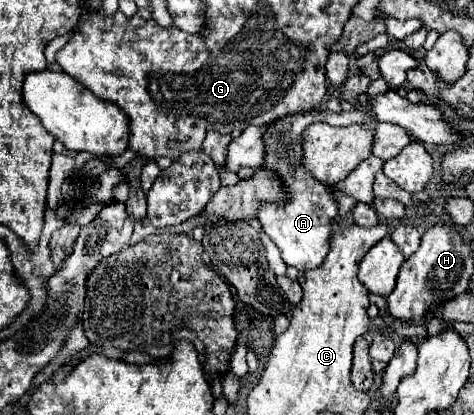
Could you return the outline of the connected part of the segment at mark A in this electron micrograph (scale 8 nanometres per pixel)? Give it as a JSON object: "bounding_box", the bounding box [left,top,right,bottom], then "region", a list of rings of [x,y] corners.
{"bounding_box":[258,110,368,272],"region":[[[364,110],[350,112],[310,112],[310,116],[286,116],[286,120],[278,120],[266,130],[266,166],[274,168],[282,182],[286,184],[290,196],[286,206],[276,206],[270,202],[262,202],[258,210],[258,220],[264,226],[264,232],[272,238],[272,242],[282,252],[286,266],[294,266],[300,272],[318,268],[324,256],[330,252],[330,238],[338,220],[338,206],[326,186],[318,184],[304,168],[302,168],[302,148],[300,136],[304,128],[312,122],[328,122],[328,124],[366,124],[368,114]]]}

